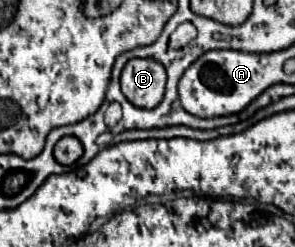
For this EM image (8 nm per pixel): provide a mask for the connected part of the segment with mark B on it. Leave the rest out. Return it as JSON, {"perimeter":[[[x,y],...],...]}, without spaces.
{"perimeter":[[[129,59],[121,71],[121,91],[135,105],[153,109],[161,103],[165,93],[167,73],[155,59]]]}

